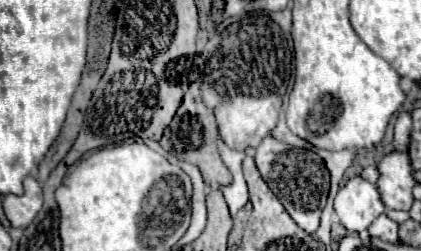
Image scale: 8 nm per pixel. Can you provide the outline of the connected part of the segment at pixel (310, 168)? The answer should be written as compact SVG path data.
M268 135L256 147L256 165L260 169L260 175L268 183L268 187L274 191L274 195L286 207L288 215L306 233L310 233L310 235L316 233L316 229L320 227L320 215L326 205L326 197L328 197L328 189L330 189L330 175L328 175L324 161L312 151L290 147Z

